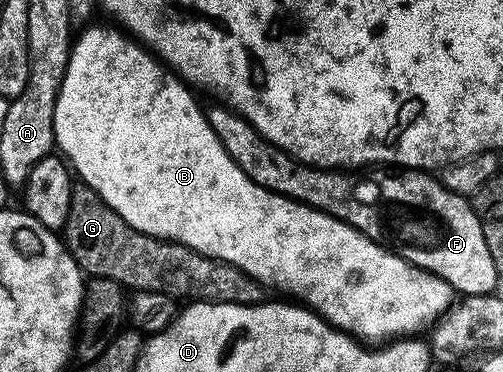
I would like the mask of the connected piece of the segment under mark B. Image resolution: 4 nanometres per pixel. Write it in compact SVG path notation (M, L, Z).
M86 25L82 29L86 30L78 38L76 35L72 39L69 63L65 66L65 75L61 78L61 89L57 91L53 141L56 149L64 155L68 165L75 171L76 177L84 185L90 186L116 214L123 216L123 220L127 220L127 224L156 238L181 242L209 258L216 258L218 262L229 262L266 288L274 286L277 290L286 290L287 293L297 297L294 299L304 300L308 309L320 314L329 325L344 330L345 333L352 334L361 340L389 337L392 339L394 336L412 335L417 332L413 330L419 329L424 322L430 323L449 308L451 298L448 298L448 294L451 294L451 287L439 276L430 274L428 270L420 270L412 262L406 262L400 254L395 254L392 250L380 246L378 242L372 242L367 235L360 234L354 226L348 226L338 218L332 218L329 214L323 213L322 210L313 210L310 206L304 206L302 202L294 202L293 199L284 198L281 194L273 194L267 188L251 181L241 171L239 164L235 164L235 160L231 160L231 156L227 156L223 144L219 144L219 136L215 136L215 132L211 128L206 111L203 106L201 110L200 104L193 99L194 91L182 79L178 78L164 62L154 57L140 41L134 40L128 33L122 32L120 29L112 30L109 26L93 25Z

